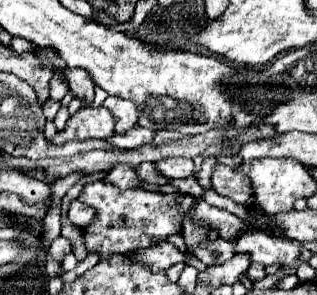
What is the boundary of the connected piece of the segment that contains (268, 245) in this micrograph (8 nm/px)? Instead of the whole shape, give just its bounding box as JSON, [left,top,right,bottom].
[234,230,300,264]

